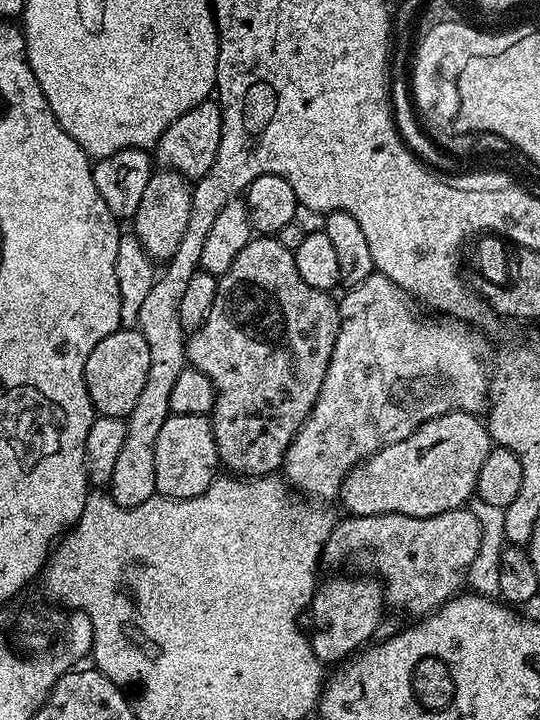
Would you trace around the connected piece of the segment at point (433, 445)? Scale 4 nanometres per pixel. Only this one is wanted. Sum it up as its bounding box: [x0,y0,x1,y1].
[339,412,494,518]

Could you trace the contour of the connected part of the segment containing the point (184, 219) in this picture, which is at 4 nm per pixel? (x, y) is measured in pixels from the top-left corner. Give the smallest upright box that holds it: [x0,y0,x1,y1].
[132,169,192,262]

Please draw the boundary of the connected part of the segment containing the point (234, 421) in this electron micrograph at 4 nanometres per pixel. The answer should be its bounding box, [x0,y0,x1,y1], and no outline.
[186,234,340,478]

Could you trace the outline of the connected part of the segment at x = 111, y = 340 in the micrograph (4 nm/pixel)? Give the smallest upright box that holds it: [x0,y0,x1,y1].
[84,328,150,418]

